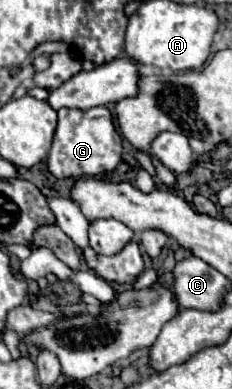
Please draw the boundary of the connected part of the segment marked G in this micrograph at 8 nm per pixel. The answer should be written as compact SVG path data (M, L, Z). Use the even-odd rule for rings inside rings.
M106 107L92 109L58 109L58 127L48 153L48 169L56 179L98 177L114 171L122 159L122 137L114 127L112 113Z

